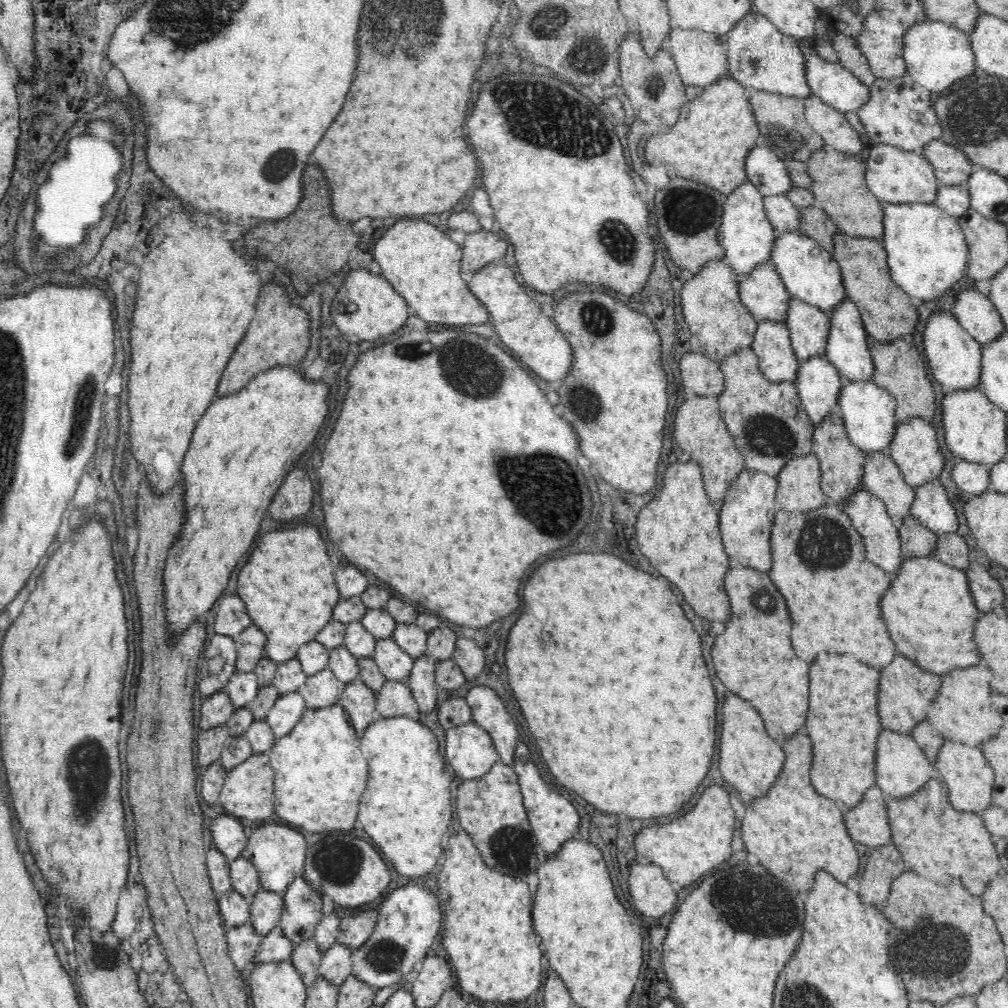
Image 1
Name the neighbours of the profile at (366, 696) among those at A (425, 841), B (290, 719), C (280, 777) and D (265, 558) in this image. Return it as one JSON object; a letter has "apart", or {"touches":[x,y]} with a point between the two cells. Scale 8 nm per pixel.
{"A":{"touches":[369,725]},"B":"apart","C":{"touches":[350,719]},"D":"apart"}

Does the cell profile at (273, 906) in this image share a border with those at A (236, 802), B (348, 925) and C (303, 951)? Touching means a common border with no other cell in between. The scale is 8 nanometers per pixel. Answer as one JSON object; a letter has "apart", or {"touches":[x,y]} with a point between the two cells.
{"A":"apart","B":"apart","C":"apart"}

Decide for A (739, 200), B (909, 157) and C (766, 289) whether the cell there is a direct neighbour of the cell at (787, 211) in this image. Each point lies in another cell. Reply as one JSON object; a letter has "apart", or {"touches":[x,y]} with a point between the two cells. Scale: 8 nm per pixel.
{"A":{"touches":[767,217]},"B":"apart","C":"apart"}

